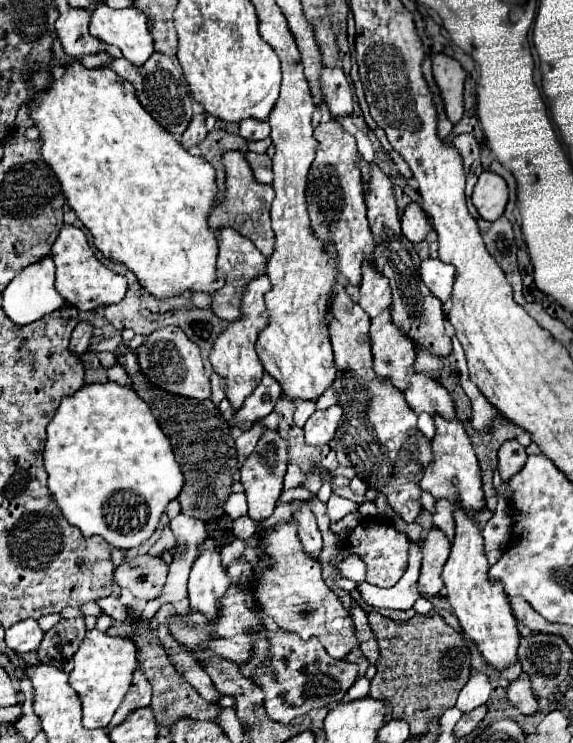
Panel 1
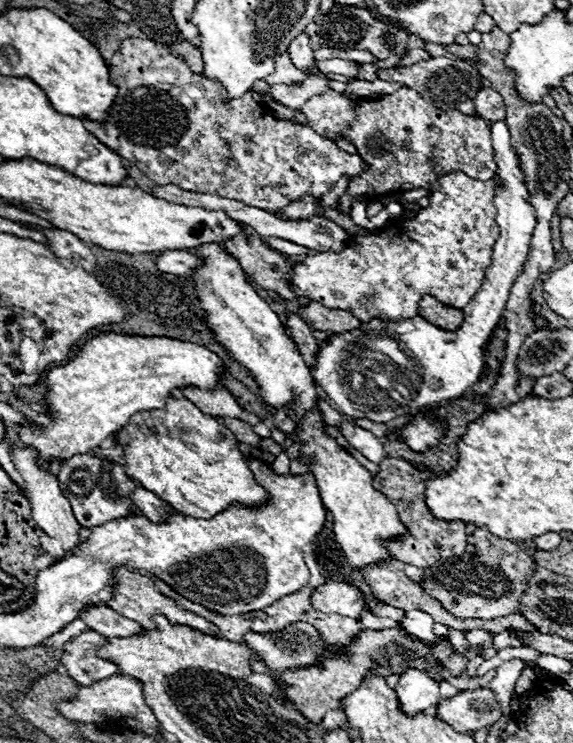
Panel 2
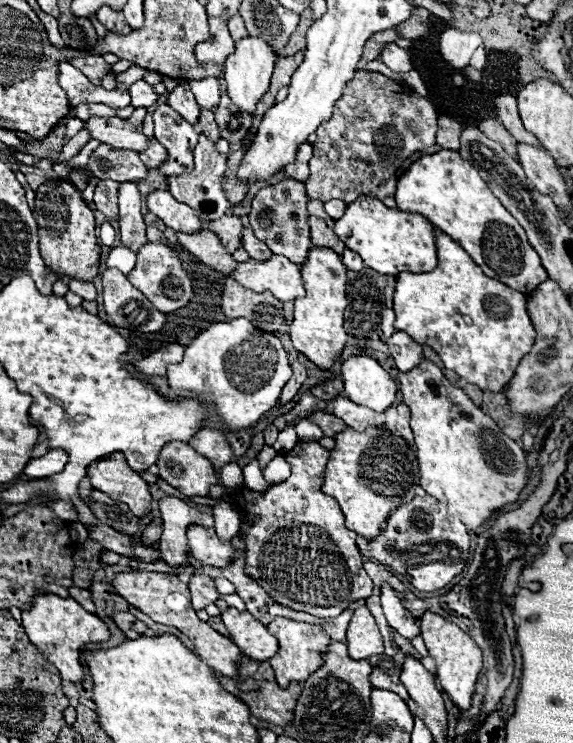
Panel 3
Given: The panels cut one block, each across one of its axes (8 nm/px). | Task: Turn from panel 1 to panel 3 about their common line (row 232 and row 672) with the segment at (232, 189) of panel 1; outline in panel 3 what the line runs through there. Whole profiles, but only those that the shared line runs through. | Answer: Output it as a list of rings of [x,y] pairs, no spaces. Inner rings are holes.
[[[246,656],[240,660],[238,670],[240,670],[240,678],[244,678],[244,676],[254,678],[254,680],[258,682],[260,690],[256,690],[256,692],[242,692],[242,690],[236,686],[236,680],[232,680],[232,678],[224,678],[224,676],[222,676],[222,678],[220,678],[220,684],[224,686],[224,690],[228,690],[228,692],[232,692],[234,696],[238,696],[238,698],[250,708],[250,714],[252,714],[254,718],[258,718],[258,720],[266,720],[266,722],[270,722],[270,724],[274,724],[274,726],[288,726],[288,724],[292,722],[292,716],[294,716],[292,710],[294,710],[294,704],[298,702],[298,696],[300,696],[302,684],[292,682],[288,688],[280,688],[268,662],[254,662],[254,660],[246,658]]]

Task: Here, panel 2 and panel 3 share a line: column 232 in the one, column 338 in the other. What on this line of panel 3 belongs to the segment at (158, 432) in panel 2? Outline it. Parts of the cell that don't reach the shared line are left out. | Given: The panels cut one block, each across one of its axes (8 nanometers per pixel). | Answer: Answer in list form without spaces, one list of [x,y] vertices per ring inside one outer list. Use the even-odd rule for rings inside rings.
[[[376,426],[364,432],[346,428],[336,436],[336,448],[330,452],[322,492],[338,500],[346,516],[346,528],[374,540],[374,536],[382,532],[382,522],[394,508],[424,494],[418,480],[418,460],[404,438]]]

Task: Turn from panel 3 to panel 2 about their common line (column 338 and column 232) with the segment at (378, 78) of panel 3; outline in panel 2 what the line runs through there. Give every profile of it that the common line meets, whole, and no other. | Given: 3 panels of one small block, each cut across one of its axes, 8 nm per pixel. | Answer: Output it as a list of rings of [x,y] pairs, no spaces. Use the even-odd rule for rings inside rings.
[[[126,38],[110,60],[110,76],[118,86],[118,96],[110,108],[108,122],[98,124],[82,118],[84,126],[102,144],[136,164],[150,180],[160,186],[176,184],[188,192],[214,194],[262,208],[266,212],[280,212],[304,194],[322,198],[342,176],[356,178],[368,168],[368,164],[358,154],[344,152],[336,146],[334,140],[320,136],[308,128],[308,124],[276,120],[268,106],[254,102],[252,92],[246,92],[242,98],[228,100],[228,94],[224,86],[218,84],[218,80],[208,80],[206,76],[192,72],[186,60],[174,56],[168,46],[160,46],[152,40]]]

